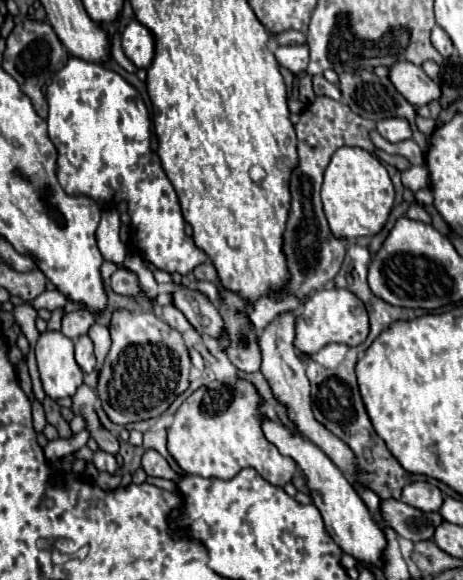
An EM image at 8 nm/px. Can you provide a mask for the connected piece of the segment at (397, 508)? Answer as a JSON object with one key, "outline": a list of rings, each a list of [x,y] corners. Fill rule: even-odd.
{"outline":[[[383,500],[381,510],[385,514],[385,522],[389,522],[399,536],[413,542],[431,540],[435,528],[443,522],[439,512],[421,512],[401,500]]]}

